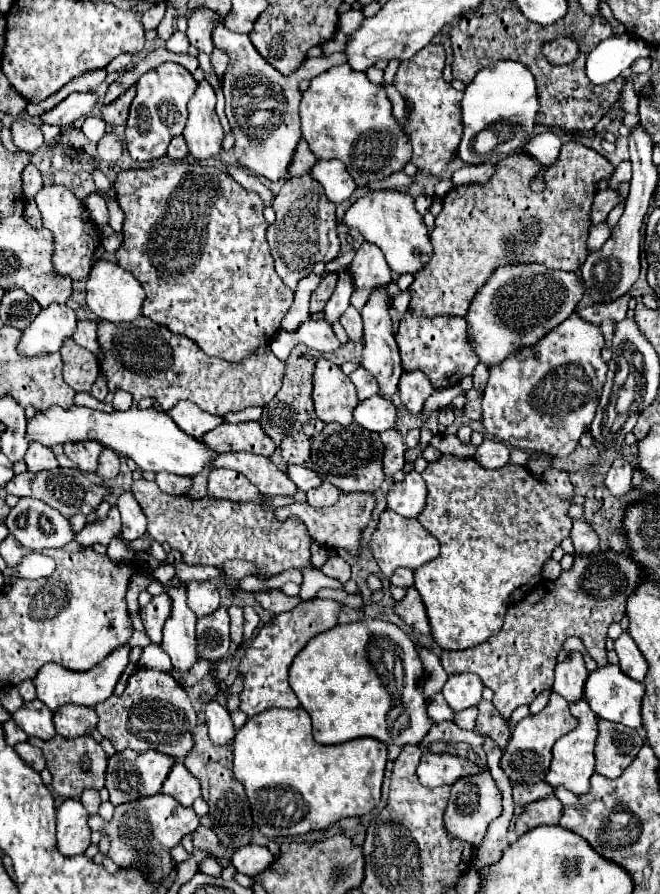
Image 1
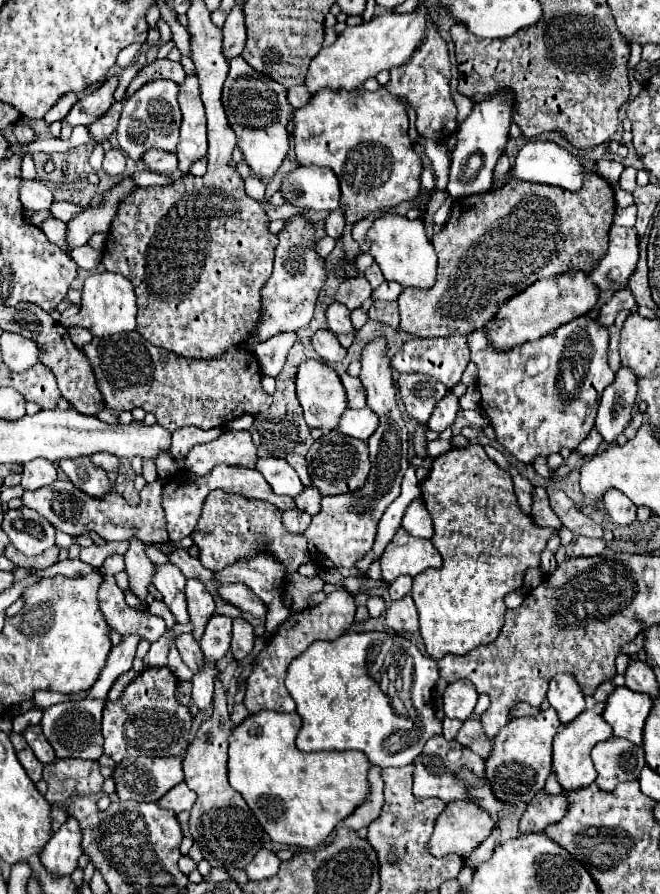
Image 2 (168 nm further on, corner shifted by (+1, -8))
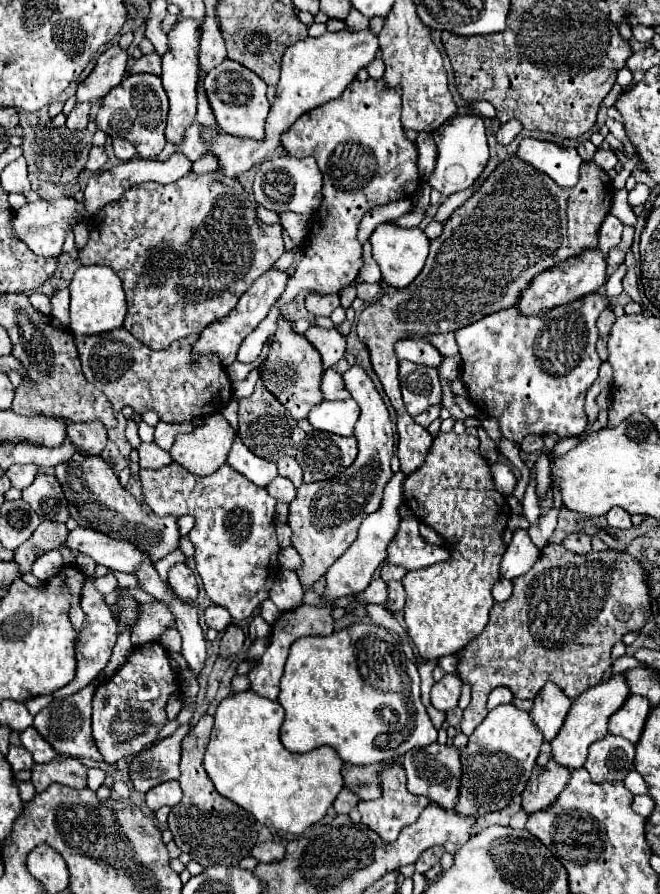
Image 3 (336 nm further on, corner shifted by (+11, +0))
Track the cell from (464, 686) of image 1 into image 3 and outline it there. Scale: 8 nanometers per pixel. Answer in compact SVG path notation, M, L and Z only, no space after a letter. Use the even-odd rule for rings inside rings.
M445 674L439 682L435 682L431 690L431 704L443 712L453 710L459 702L463 682L457 674Z

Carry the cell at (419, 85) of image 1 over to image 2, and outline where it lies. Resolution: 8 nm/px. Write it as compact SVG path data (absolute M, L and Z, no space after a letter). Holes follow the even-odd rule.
M429 20L429 30L425 30L425 42L417 46L413 52L413 58L405 62L405 66L397 66L391 70L391 80L387 84L387 90L393 96L399 96L411 104L417 116L417 132L423 138L431 138L437 142L443 142L455 132L457 128L457 108L451 98L449 80L451 80L451 66L447 56L445 40L439 36L435 26Z

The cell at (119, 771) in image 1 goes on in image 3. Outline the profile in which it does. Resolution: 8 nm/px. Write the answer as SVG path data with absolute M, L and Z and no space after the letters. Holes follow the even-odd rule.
M187 726L161 742L155 742L151 748L143 750L139 756L131 758L129 776L137 792L147 792L157 784L179 778L179 758L181 758L181 740L189 732Z

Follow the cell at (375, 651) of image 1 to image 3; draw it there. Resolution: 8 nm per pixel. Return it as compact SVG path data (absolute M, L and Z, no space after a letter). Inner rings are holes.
M351 624L331 636L293 642L281 676L279 704L285 708L281 742L291 752L331 746L343 762L367 766L401 758L411 748L437 740L437 730L419 698L415 664L403 654L397 636L375 624Z

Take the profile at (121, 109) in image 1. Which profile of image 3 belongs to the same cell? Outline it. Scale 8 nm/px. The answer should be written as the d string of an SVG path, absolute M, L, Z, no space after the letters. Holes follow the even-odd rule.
M87 102L75 104L73 112L67 116L67 128L69 130L85 130L89 124L89 110L91 110L91 104L87 104Z

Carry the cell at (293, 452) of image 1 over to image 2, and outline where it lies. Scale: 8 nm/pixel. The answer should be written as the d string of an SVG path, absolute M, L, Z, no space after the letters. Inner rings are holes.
M289 454L285 460L287 460L287 462L293 466L293 470L299 474L301 482L303 482L305 486L309 486L309 484L311 484L311 478L309 478L309 472L307 472L305 458L303 458L303 456L299 456L299 454Z

